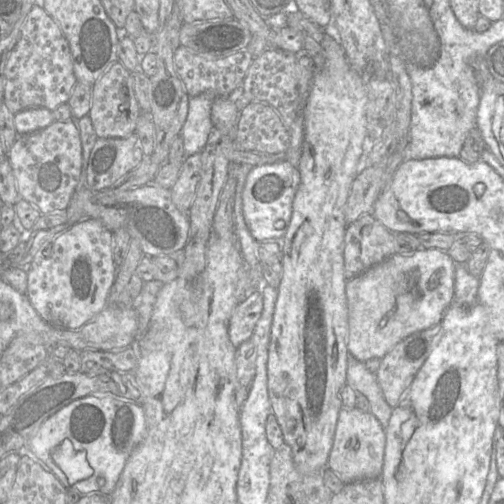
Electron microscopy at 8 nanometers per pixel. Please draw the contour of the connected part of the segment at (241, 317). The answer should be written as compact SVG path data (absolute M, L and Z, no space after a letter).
M255 290L233 310L229 320L229 338L235 348L250 339L263 310L262 291Z

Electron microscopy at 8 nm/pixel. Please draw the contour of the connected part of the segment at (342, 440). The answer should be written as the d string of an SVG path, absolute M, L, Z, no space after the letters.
M342 407L326 466L334 471L344 483L363 479L381 479L385 439L384 428L371 412L363 412L357 407Z

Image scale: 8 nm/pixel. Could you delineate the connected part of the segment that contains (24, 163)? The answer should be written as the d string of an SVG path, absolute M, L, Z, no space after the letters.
M54 121L42 130L18 135L7 153L19 198L31 203L41 214L64 211L78 188L82 167L82 145L77 121Z

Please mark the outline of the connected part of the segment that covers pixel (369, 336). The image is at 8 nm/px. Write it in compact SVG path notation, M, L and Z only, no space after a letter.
M421 248L408 254L394 254L372 266L345 285L349 354L361 362L382 359L409 335L440 323L445 311L454 304L455 262L447 251Z

